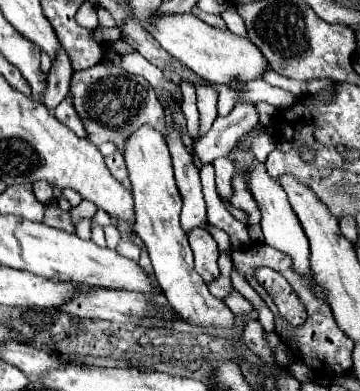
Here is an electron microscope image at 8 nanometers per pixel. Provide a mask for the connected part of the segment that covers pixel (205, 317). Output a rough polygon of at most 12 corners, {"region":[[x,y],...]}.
{"region":[[163,135],[125,145],[135,227],[169,305],[191,325],[235,315],[193,267]]}

